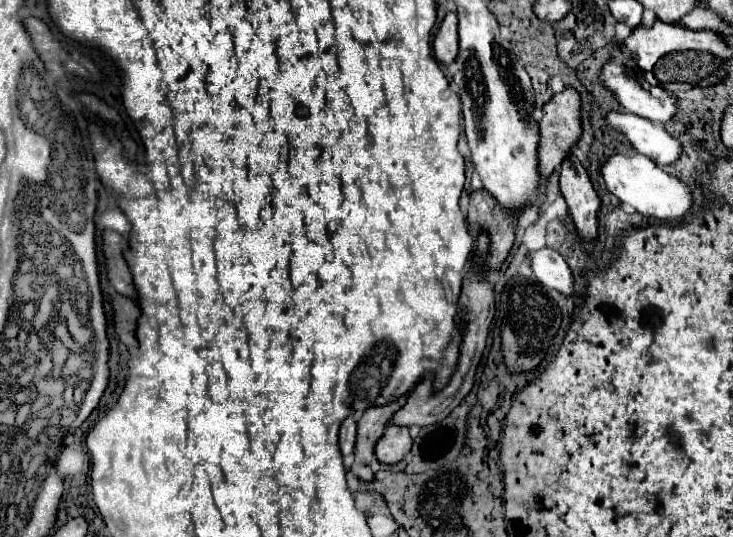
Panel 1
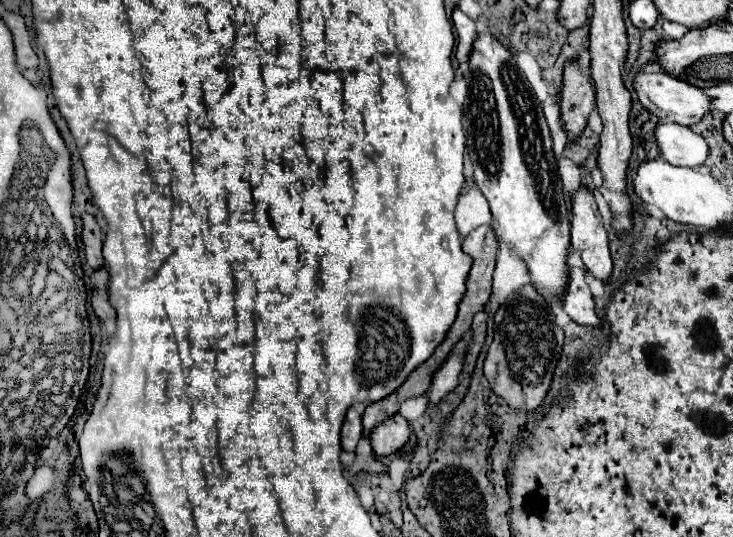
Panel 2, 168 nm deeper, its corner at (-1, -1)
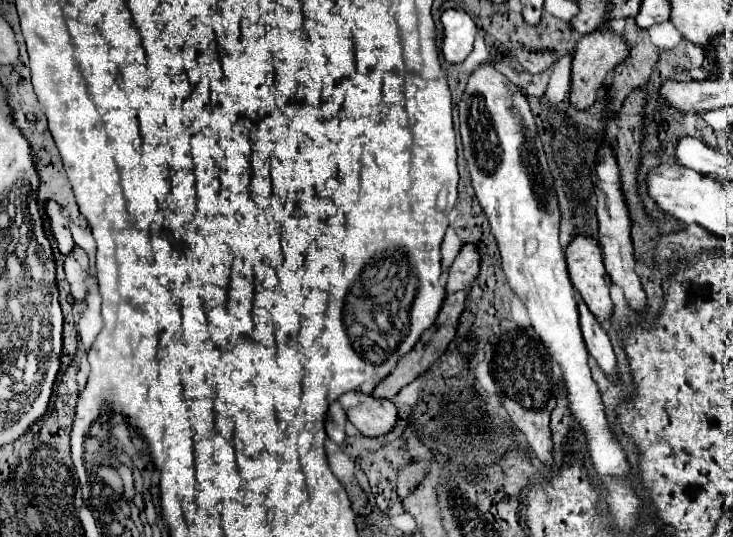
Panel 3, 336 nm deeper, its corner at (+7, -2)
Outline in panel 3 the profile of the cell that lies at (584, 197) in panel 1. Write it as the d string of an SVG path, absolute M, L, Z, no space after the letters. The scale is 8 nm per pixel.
M574 235L566 247L566 261L570 279L586 301L588 309L596 315L598 321L604 321L612 315L612 299L608 293L610 277L602 263L602 249L598 241L590 235Z

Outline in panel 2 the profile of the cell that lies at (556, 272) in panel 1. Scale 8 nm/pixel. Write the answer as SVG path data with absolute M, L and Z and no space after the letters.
M572 268L572 284L568 284L570 286L568 296L564 296L564 304L560 306L576 324L588 328L600 328L602 318L596 314L596 304L584 274L586 274L584 268Z

